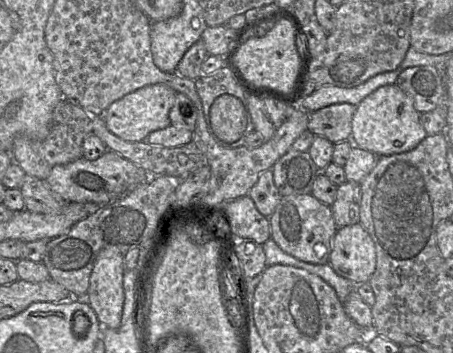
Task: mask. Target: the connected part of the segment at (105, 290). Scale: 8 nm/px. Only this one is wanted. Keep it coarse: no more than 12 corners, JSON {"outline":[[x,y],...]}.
{"outline":[[99,252],[86,301],[104,328],[120,327],[124,255]]}

